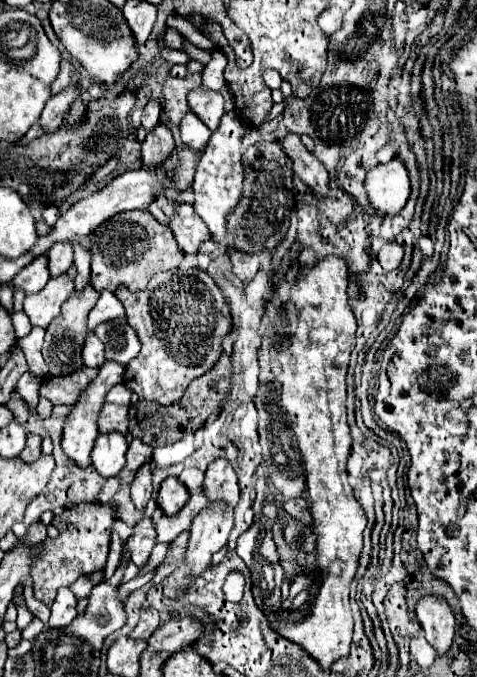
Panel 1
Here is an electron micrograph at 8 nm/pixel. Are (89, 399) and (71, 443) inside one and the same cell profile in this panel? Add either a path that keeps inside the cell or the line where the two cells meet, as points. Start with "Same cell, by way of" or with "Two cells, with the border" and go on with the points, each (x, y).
Same cell, by way of (78, 421)

